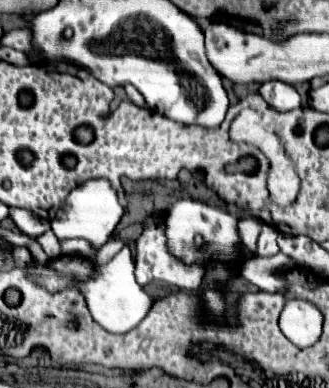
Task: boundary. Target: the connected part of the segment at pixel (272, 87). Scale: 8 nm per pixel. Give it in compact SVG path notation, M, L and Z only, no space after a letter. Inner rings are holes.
M267 82L267 84L261 84L259 94L279 112L301 108L301 96L297 94L297 90L293 86L285 84L285 82Z

